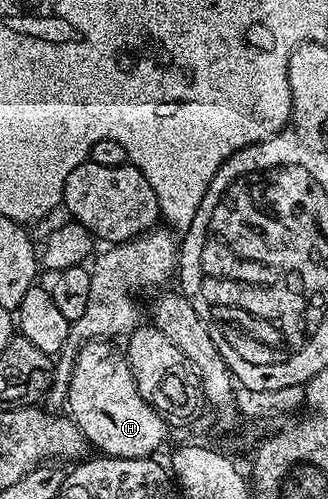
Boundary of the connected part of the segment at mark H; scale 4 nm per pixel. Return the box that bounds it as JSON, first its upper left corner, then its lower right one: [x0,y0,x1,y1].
[67,342,169,459]

